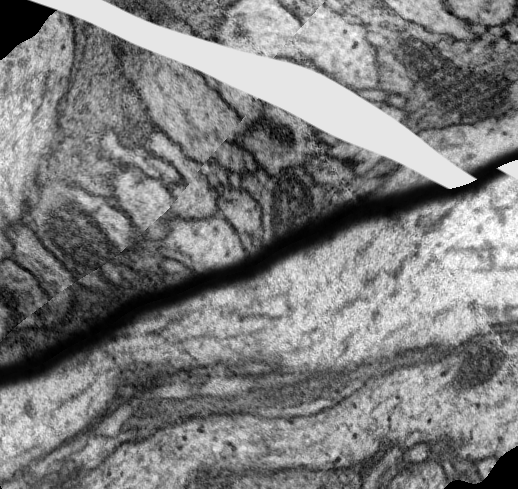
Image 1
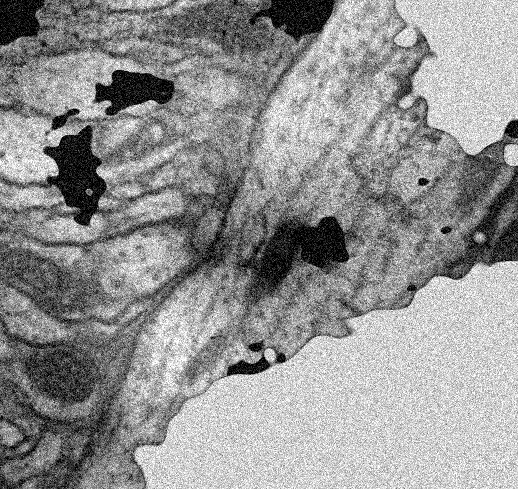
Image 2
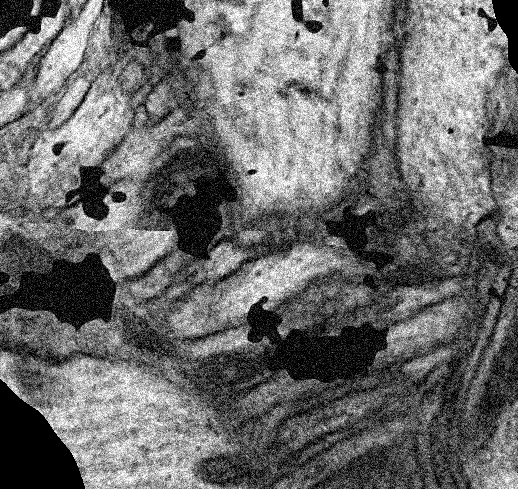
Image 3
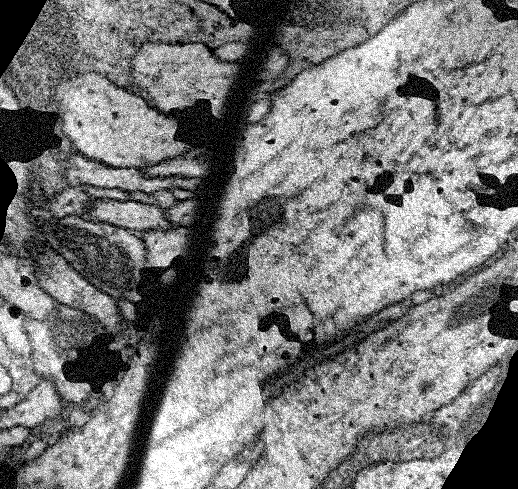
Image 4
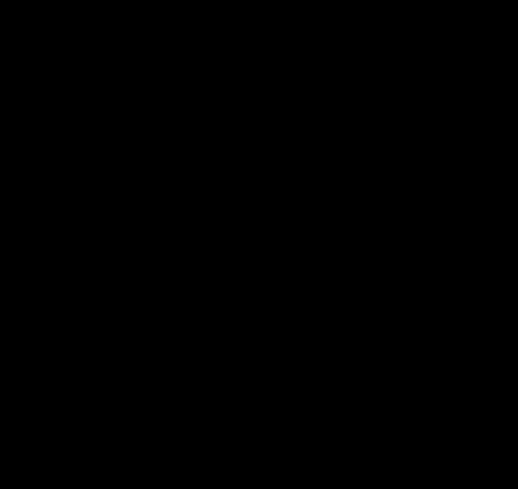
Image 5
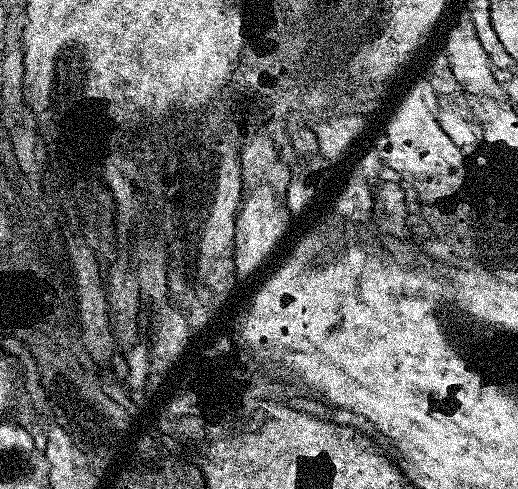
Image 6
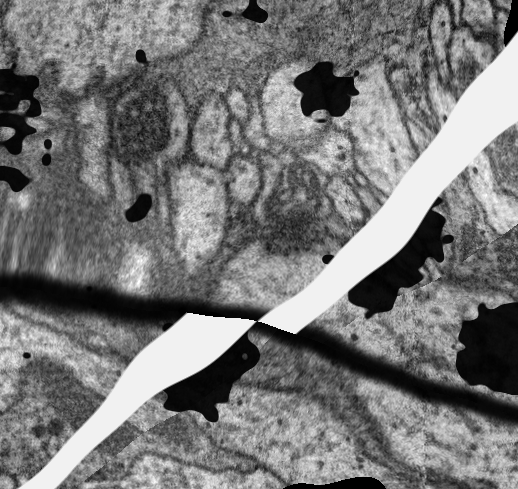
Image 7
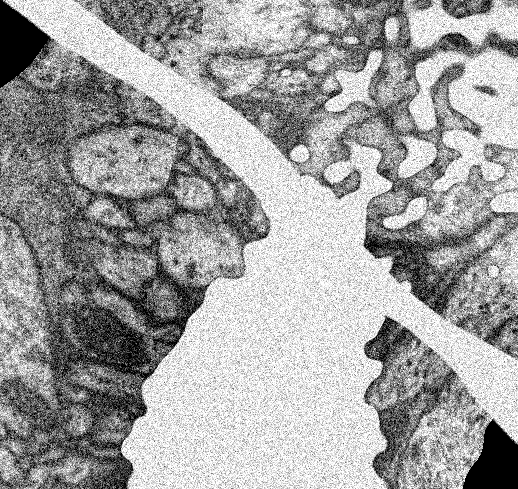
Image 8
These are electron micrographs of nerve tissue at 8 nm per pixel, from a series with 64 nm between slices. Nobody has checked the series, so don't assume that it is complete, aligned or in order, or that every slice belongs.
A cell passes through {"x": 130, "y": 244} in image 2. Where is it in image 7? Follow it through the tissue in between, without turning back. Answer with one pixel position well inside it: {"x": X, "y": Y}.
{"x": 199, "y": 195}

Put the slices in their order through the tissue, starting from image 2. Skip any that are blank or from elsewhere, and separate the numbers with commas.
2, 4, 1, 7, 8, 3, 6

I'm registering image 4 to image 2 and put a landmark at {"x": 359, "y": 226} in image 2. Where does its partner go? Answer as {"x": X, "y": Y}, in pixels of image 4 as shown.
{"x": 345, "y": 229}

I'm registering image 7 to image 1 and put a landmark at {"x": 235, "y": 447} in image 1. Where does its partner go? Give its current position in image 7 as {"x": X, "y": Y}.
{"x": 81, "y": 375}

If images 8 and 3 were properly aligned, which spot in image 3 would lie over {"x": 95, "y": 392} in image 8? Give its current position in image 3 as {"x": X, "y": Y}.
{"x": 251, "y": 420}

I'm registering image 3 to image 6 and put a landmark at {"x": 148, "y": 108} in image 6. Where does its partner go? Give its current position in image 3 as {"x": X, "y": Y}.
{"x": 215, "y": 408}

